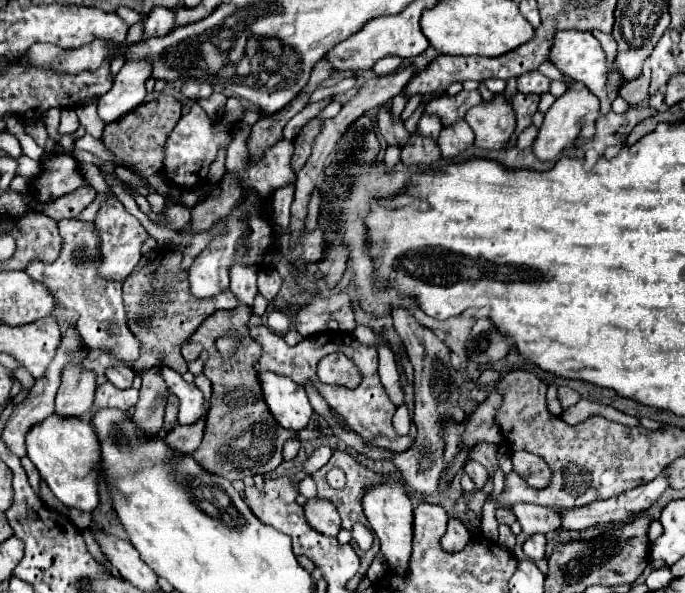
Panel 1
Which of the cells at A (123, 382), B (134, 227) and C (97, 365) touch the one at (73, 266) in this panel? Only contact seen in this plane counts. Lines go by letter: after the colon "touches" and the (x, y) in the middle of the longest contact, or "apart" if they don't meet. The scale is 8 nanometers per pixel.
A: touches (127, 366)
B: touches (99, 258)
C: touches (107, 353)

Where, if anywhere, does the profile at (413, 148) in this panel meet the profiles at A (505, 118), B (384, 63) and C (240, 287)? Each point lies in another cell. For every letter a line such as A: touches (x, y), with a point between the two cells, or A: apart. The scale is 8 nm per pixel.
A: apart
B: apart
C: apart

